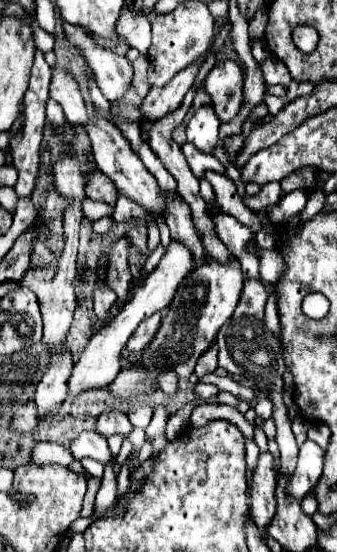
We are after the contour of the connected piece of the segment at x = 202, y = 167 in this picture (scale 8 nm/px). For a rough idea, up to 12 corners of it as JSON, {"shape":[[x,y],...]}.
{"shape":[[191,143],[181,147],[195,177],[209,169],[225,173],[219,159],[201,153]]}

